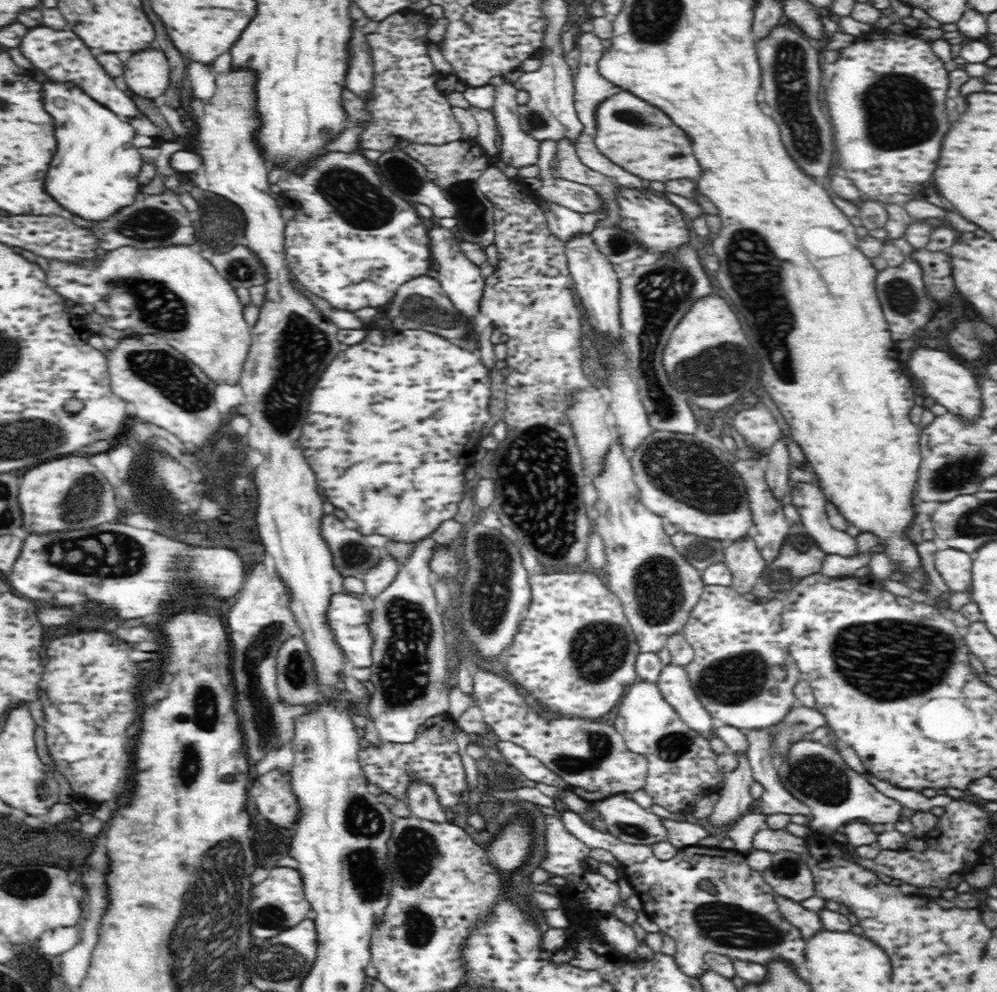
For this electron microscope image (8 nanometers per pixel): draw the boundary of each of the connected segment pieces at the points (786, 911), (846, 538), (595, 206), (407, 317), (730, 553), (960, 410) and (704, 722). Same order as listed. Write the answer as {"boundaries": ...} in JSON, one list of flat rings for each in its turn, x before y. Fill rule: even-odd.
{"boundaries":[[[777,893,774,894,774,903,778,905,778,911,782,913,782,916,801,930,805,939,810,938,812,934,816,934,818,930,823,928,818,913,804,908,801,903]],[[799,482,790,491,792,504,796,506,798,514,812,536,813,542,826,554,839,554,840,556,854,556,857,554,857,541,846,531,834,529,828,521,826,513,826,499,820,487,815,484]],[[554,177,536,190,539,197,570,210,586,213,600,210,601,198,597,192,586,184,578,184,565,178]],[[420,275,398,286,396,294,386,304,385,311,392,321,393,328,400,332,406,330,422,330,436,334,444,339,460,339,466,334,465,322,453,308,448,295,440,288,440,283,429,275]],[[750,536,744,541,724,545,723,563,731,575,730,586,740,594,752,590,752,586,760,581,767,562,761,556,757,544]],[[926,345,914,348,906,360,906,370,911,378,920,380,924,392,932,397,938,405,945,406,948,411,963,418,973,417,977,414,977,407,981,404,980,384,974,373,965,366,953,360,940,350,932,350]],[[665,663,657,680,657,687,680,720,700,736,714,733,717,723,694,693,690,679,682,665]]]}

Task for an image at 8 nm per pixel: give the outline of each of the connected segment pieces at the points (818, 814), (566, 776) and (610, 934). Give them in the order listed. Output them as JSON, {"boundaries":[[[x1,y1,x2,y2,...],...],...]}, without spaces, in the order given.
{"boundaries":[[[808,738,798,741,791,746,790,757,777,765,777,771,784,788,810,808,811,816,814,816,810,821,810,828,818,836,833,836,852,820,864,820,868,824,894,824,902,816,900,802,894,798,886,798,882,792,872,788,872,784,868,784,857,771,845,763,839,751,832,745,812,742]],[[475,666,473,675,473,697,462,693,458,687,449,690,449,709,448,717,455,721,470,706,477,704,483,712,484,722,490,726,492,734,496,735,500,741,510,741,528,751,530,755,536,757,544,763,552,772,564,779,564,782,570,786,570,790,576,796,584,799,588,804,606,801,608,797,614,797,615,794,624,794,624,792,636,792,642,790,646,784,646,757,640,754,632,754,626,746,622,735,615,728,608,724,598,724,598,722,584,722,578,718,559,718,558,720,548,721,547,718,540,717,540,714,528,706,527,699,516,688,516,685,510,684,504,677,496,673,486,671]],[[611,912,598,920,598,931,602,933,606,943,624,956,635,952,639,945,632,927,620,921]]]}

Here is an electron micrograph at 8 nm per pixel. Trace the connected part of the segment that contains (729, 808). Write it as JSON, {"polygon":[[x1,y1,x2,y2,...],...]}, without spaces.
{"polygon":[[737,756,737,761,737,767,725,773,720,800,716,802,714,811,708,818,714,827,730,826,748,812,748,807,753,802,748,791,753,784,748,757]]}

